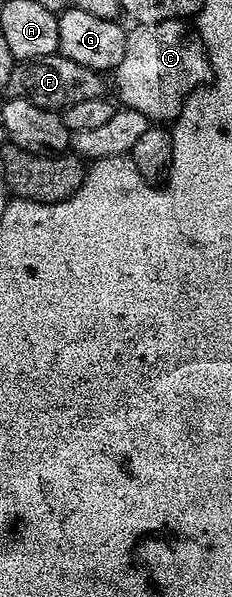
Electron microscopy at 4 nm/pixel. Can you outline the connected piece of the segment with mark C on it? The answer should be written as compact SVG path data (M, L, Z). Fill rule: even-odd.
M166 19L160 23L140 23L138 25L132 26L130 30L127 31L127 44L125 45L125 57L121 57L121 61L113 69L113 76L115 75L115 83L113 79L113 87L119 90L118 102L122 104L123 107L132 107L137 109L137 113L145 113L145 117L149 121L154 121L159 125L170 124L176 117L181 113L181 109L185 105L187 98L195 92L199 87L202 87L211 82L213 76L211 73L211 62L207 56L207 51L203 48L203 42L199 40L198 34L194 30L191 31L186 27L186 22L183 19Z

